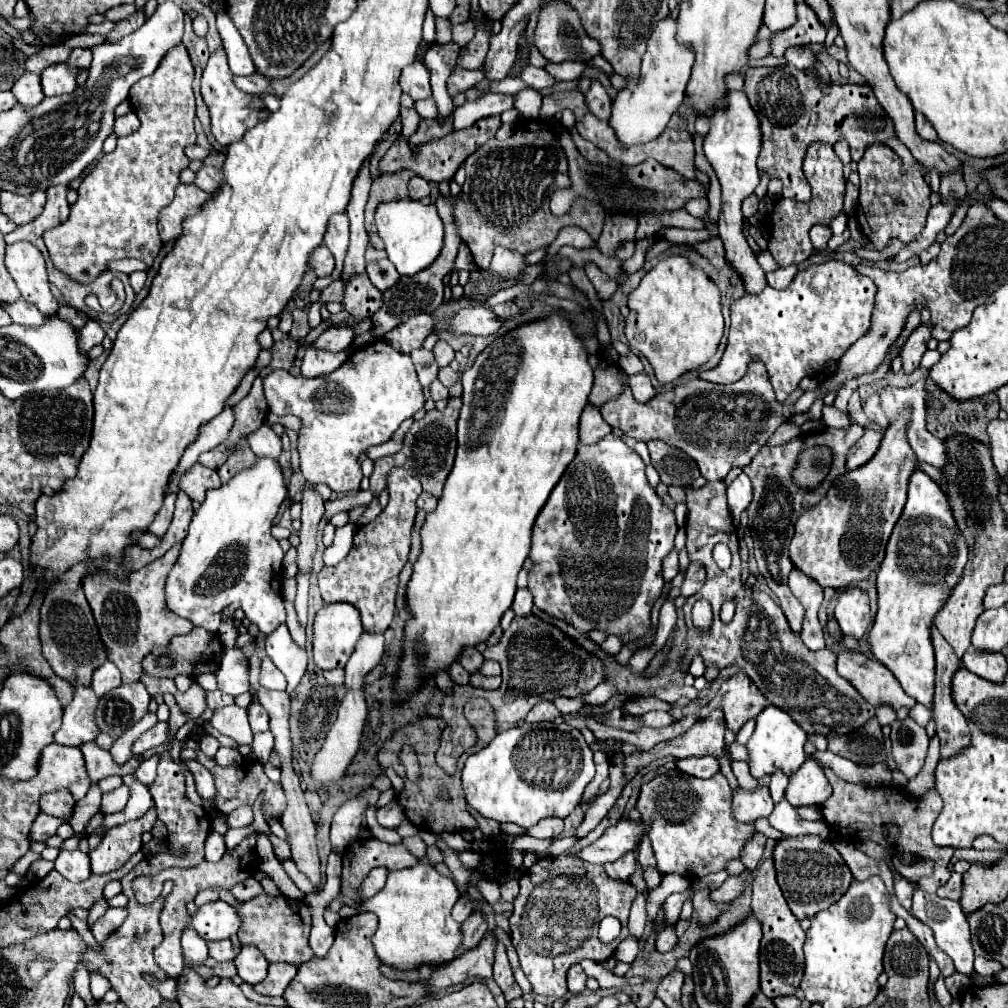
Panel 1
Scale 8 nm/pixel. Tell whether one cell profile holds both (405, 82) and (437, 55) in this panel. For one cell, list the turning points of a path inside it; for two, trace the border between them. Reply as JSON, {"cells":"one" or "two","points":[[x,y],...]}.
{"cells":"two","points":[[421,58],[423,63],[425,63],[426,68],[430,71],[430,82],[432,91],[431,97]]}

